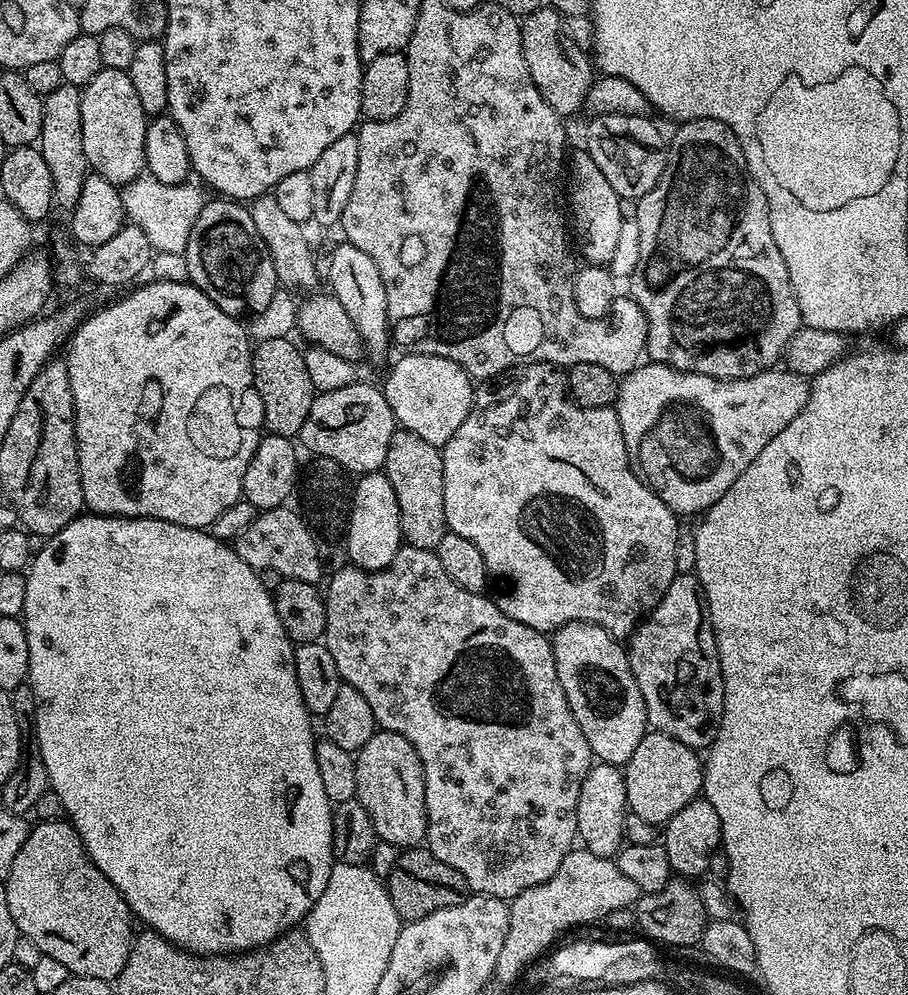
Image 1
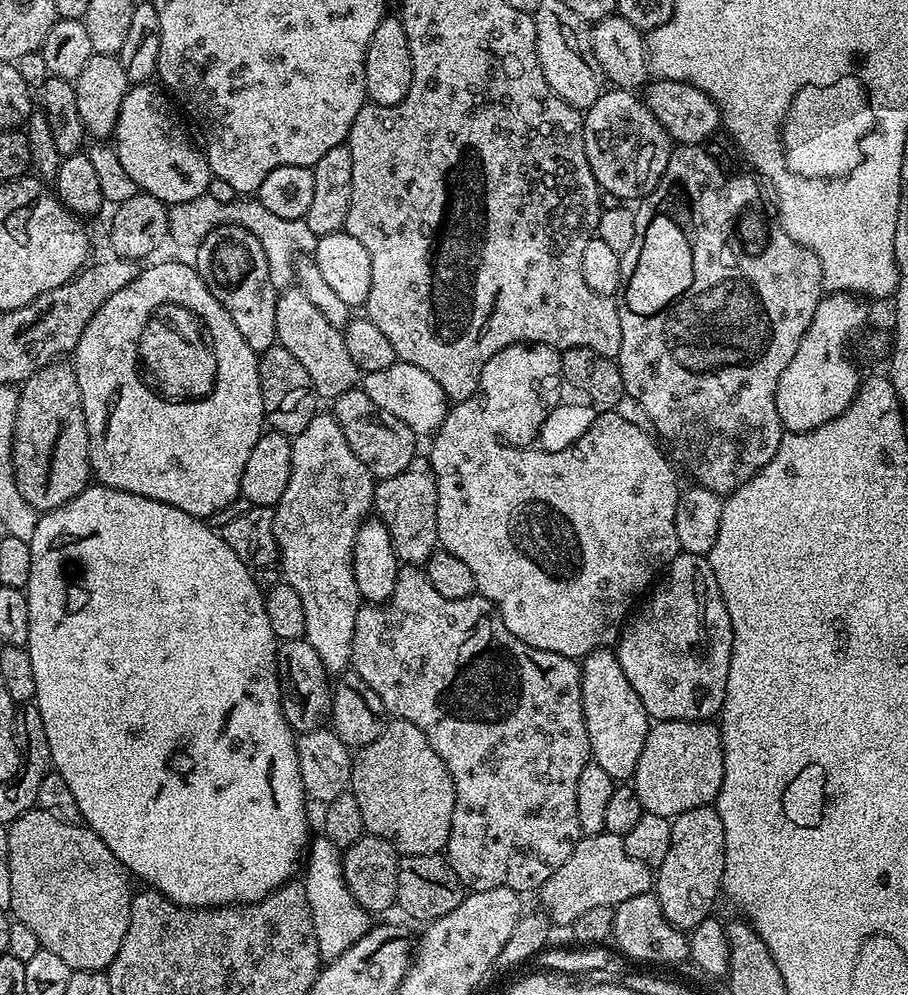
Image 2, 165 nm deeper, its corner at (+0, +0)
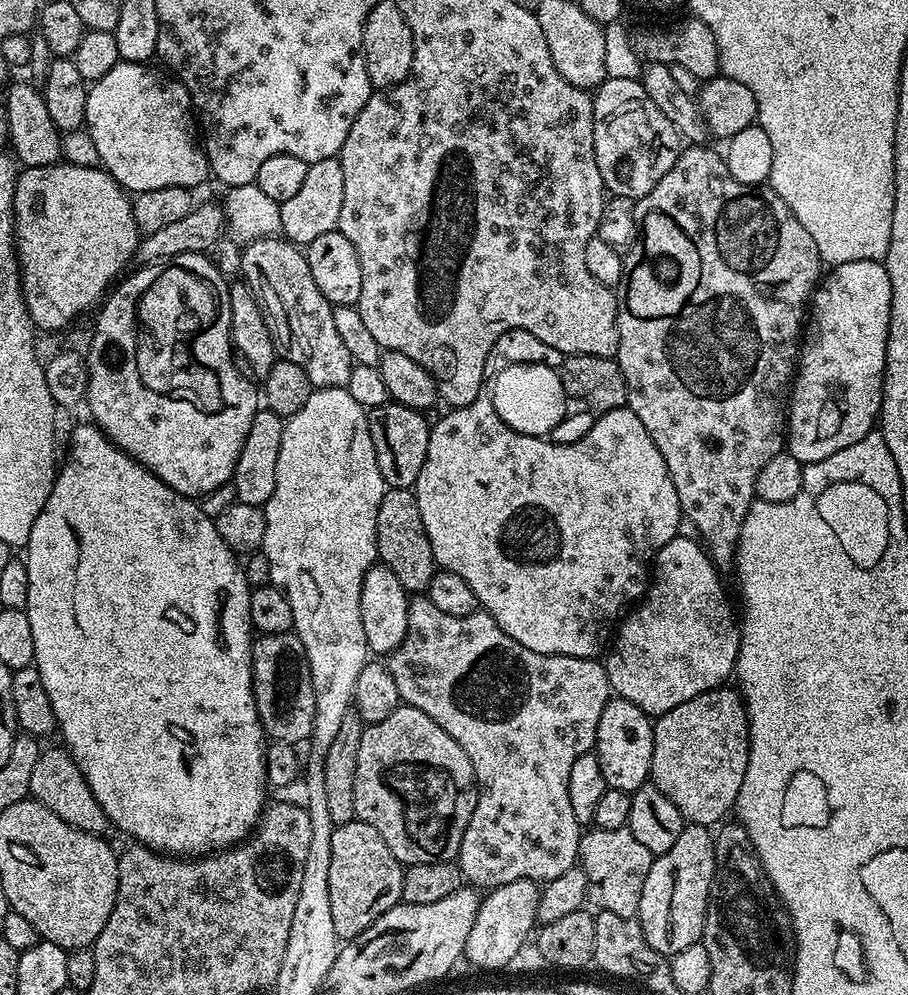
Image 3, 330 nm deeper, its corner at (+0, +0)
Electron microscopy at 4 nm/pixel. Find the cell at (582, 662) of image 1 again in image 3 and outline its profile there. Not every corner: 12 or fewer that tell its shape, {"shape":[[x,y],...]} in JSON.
{"shape":[[609,699],[594,749],[609,788],[649,783],[653,717]]}

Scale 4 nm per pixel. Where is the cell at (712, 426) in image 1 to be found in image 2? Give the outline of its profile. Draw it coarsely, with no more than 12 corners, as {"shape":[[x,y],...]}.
{"shape":[[825,295],[776,387],[788,432],[852,405],[859,295]]}

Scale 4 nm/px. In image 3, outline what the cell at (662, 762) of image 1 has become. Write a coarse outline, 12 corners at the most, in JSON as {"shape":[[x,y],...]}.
{"shape":[[721,686],[655,717],[651,783],[688,824],[736,807],[748,711]]}

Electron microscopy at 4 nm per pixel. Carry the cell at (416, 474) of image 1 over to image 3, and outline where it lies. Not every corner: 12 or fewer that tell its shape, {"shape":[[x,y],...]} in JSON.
{"shape":[[388,488],[376,555],[409,594],[438,570],[415,491]]}

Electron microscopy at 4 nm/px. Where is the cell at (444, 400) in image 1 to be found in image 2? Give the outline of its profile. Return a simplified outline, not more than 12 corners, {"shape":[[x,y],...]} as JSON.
{"shape":[[419,366],[363,373],[372,404],[431,437],[448,395]]}

